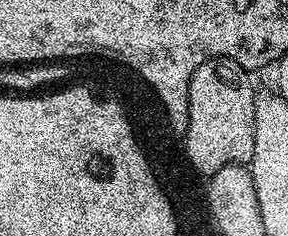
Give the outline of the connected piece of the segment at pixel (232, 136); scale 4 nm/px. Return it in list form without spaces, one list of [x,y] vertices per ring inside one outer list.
[[[208,58],[206,64],[192,72],[188,87],[192,99],[192,126],[189,153],[196,166],[214,170],[224,162],[251,163],[256,135],[256,99],[253,75],[229,58]]]

